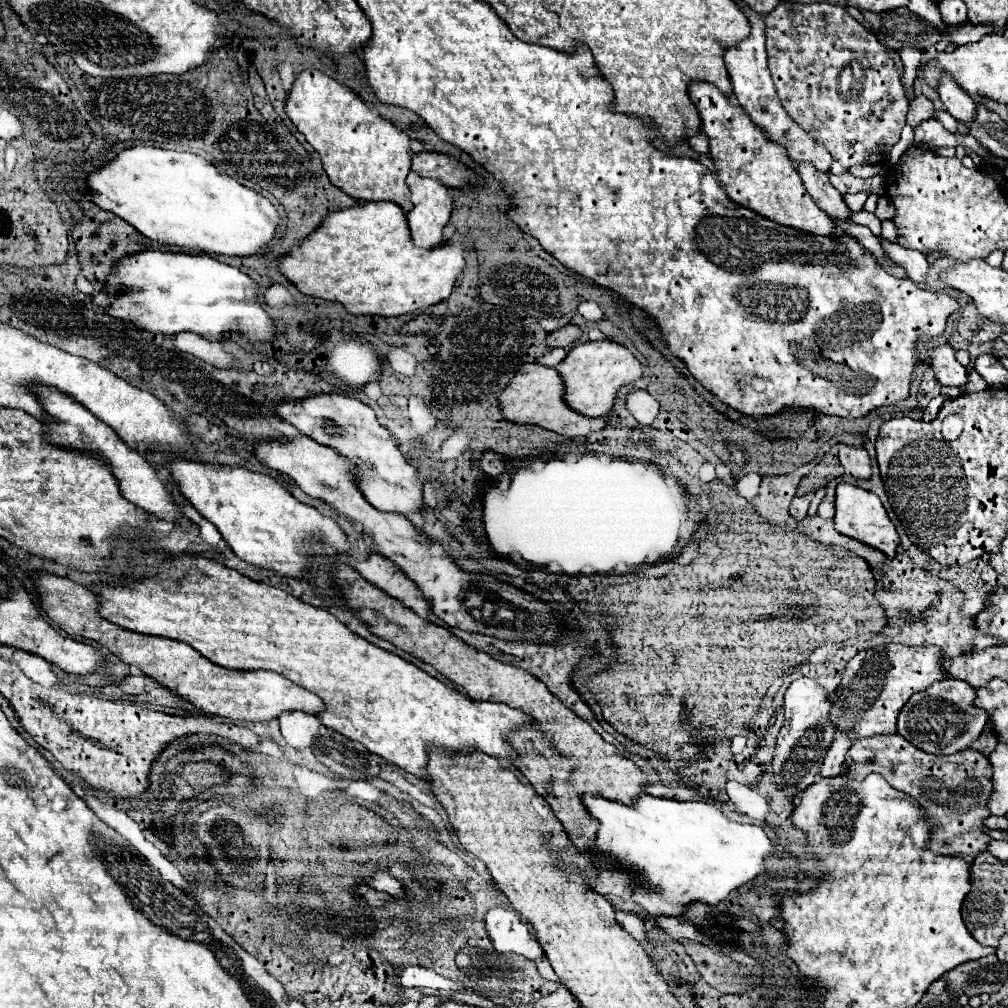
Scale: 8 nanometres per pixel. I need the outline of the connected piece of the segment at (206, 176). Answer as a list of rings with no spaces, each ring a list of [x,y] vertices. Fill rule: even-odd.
[[[132,146],[116,154],[108,164],[86,176],[88,196],[106,212],[114,212],[140,234],[160,244],[178,246],[186,250],[204,250],[224,256],[252,256],[274,240],[278,226],[276,208],[254,190],[242,186],[228,174],[222,174],[202,156],[190,152],[162,150],[154,146]]]

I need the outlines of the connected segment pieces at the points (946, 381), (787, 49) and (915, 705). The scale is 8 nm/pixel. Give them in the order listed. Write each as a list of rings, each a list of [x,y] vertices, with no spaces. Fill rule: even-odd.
[[[942,344],[932,350],[932,370],[936,372],[938,382],[944,386],[964,386],[968,382],[968,372],[956,360],[950,344]]]
[[[782,1],[766,16],[768,68],[790,118],[846,170],[886,162],[906,126],[908,98],[886,48],[844,8]]]
[[[944,678],[940,682],[934,682],[930,688],[914,694],[906,702],[898,716],[898,734],[928,754],[936,756],[956,754],[968,748],[980,736],[988,722],[986,712],[972,704],[974,696],[976,690],[962,680]]]

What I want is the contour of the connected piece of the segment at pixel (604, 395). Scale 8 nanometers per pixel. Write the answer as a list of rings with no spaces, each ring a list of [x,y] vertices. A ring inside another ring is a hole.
[[[598,340],[598,342],[586,342],[574,346],[568,352],[568,356],[558,364],[556,370],[562,376],[562,382],[566,384],[566,392],[564,392],[566,404],[574,412],[590,418],[606,416],[614,406],[618,388],[636,382],[642,376],[642,364],[632,356],[628,348],[612,340]]]

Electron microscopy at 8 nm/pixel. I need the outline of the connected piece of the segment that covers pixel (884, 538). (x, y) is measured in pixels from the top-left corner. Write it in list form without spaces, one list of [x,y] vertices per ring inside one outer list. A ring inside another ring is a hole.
[[[838,484],[836,488],[836,516],[834,516],[834,528],[836,532],[850,536],[870,548],[878,548],[886,554],[886,558],[896,556],[896,548],[900,544],[900,538],[896,534],[894,524],[890,522],[880,498],[868,490],[850,486],[850,484]]]

